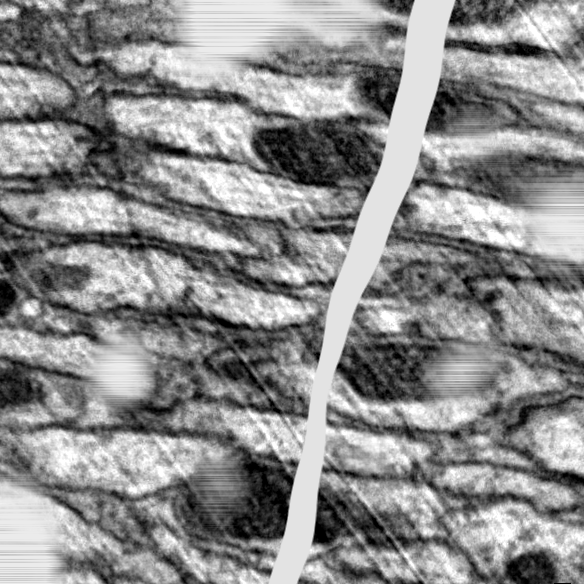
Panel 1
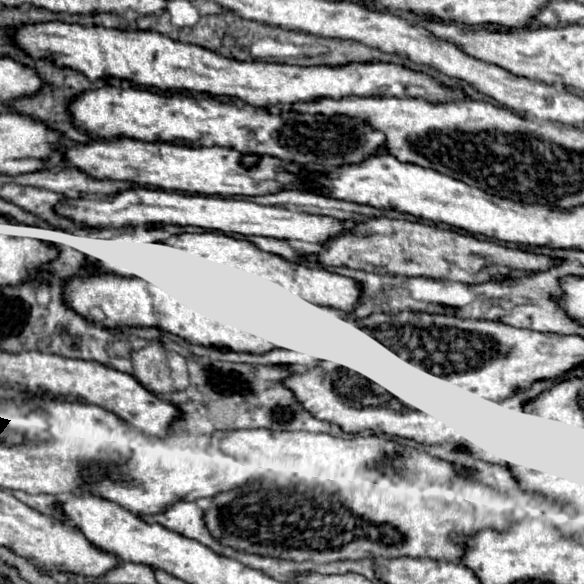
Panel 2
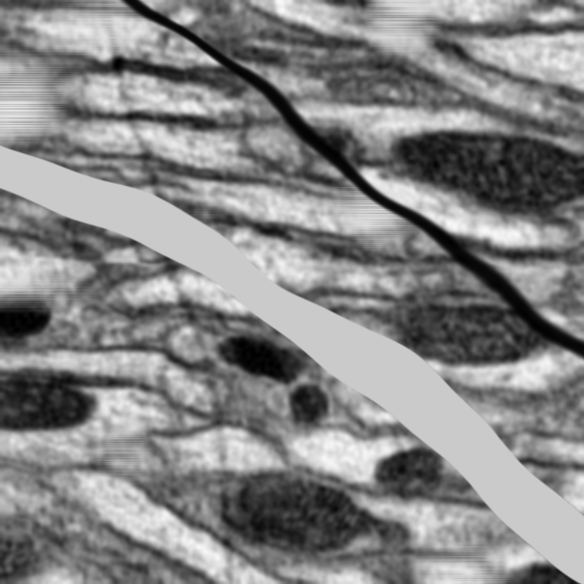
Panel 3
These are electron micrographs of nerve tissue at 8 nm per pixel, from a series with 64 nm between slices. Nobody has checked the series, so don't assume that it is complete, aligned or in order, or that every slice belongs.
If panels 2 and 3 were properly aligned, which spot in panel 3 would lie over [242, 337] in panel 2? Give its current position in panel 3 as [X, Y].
[292, 284]

